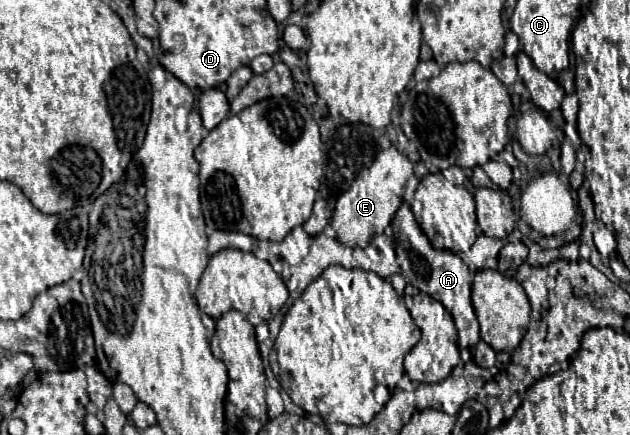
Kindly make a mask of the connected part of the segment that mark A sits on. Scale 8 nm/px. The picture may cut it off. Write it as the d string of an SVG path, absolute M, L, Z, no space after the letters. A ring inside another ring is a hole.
M402 202L402 206L398 208L398 212L392 218L392 240L394 240L398 266L406 278L406 282L444 304L444 308L454 318L454 324L458 330L458 344L462 348L476 346L476 342L480 340L480 332L478 332L476 314L474 314L474 308L470 302L472 276L470 276L468 266L460 260L458 254L454 254L450 250L438 250L432 246L432 242L420 230L420 226L406 202Z

